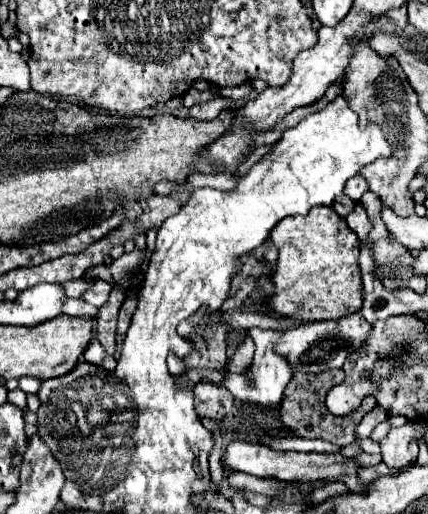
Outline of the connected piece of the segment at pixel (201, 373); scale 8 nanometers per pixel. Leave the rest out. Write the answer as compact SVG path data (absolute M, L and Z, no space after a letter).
M249 330L249 334L251 334L251 338L253 338L253 342L255 342L255 358L253 358L253 364L251 364L251 372L253 372L253 386L251 386L251 380L247 378L247 376L243 376L243 374L231 374L231 372L225 372L225 374L217 374L215 370L210 370L207 368L195 368L187 371L187 378L184 385L187 384L187 381L193 382L195 385L201 381L210 381L213 384L219 386L225 386L237 400L241 400L241 402L253 402L253 404L259 404L259 406L271 406L271 404L279 404L281 402L281 398L283 398L283 390L285 390L285 386L289 384L289 380L291 380L291 376L293 376L293 370L291 370L291 364L287 362L287 358L283 356L283 354L279 354L279 352L275 352L273 350L273 346L275 346L275 342L281 338L281 334L283 334L283 330Z

